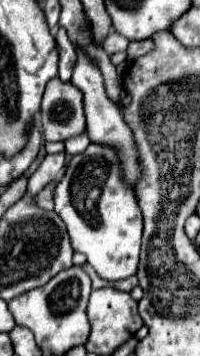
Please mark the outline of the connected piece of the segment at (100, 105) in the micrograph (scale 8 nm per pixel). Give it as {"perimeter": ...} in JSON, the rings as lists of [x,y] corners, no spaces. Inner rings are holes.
{"perimeter":[[[77,47],[75,51],[77,51],[77,65],[73,69],[71,83],[83,91],[89,139],[93,143],[105,143],[105,145],[117,147],[117,151],[121,155],[121,161],[123,161],[123,179],[129,185],[135,185],[137,179],[139,179],[141,167],[139,167],[139,153],[135,149],[131,129],[125,125],[123,115],[121,115],[121,109],[107,97],[107,93],[105,93],[105,81],[103,81],[103,75],[101,75],[101,69],[97,67],[97,63],[93,63],[93,59],[89,59],[89,53],[83,47]]]}

